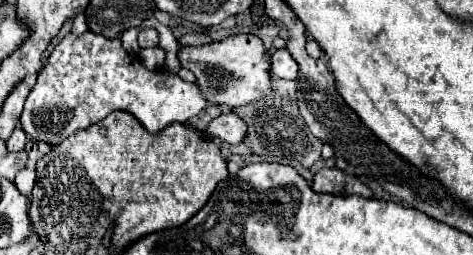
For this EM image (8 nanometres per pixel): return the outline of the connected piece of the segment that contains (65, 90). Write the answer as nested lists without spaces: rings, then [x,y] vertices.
[[[69,32],[55,46],[55,50],[49,56],[49,64],[37,76],[37,84],[27,96],[25,110],[21,114],[21,124],[23,124],[25,134],[31,140],[59,144],[65,138],[69,138],[75,130],[89,128],[91,124],[103,120],[113,110],[131,112],[145,126],[145,130],[153,134],[153,132],[163,130],[171,122],[187,122],[189,118],[197,116],[203,108],[205,108],[205,100],[199,94],[197,84],[183,82],[177,74],[169,74],[167,70],[153,72],[145,68],[139,56],[123,50],[121,40],[107,40],[105,36],[95,36],[93,32],[85,32],[81,36]]]

